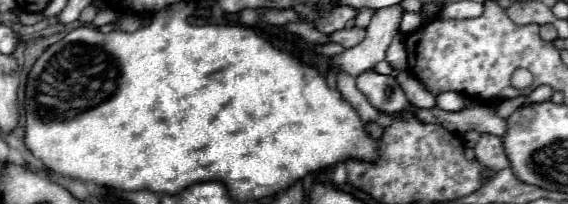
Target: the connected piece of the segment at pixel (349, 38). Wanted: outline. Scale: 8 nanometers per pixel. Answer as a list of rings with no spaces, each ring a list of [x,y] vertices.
[[[352,27],[352,29],[340,29],[340,31],[334,31],[334,33],[328,35],[328,39],[330,39],[332,43],[340,43],[340,45],[344,45],[344,47],[348,49],[348,47],[358,45],[358,43],[364,39],[364,35],[366,35],[364,29],[360,29],[360,27]]]

